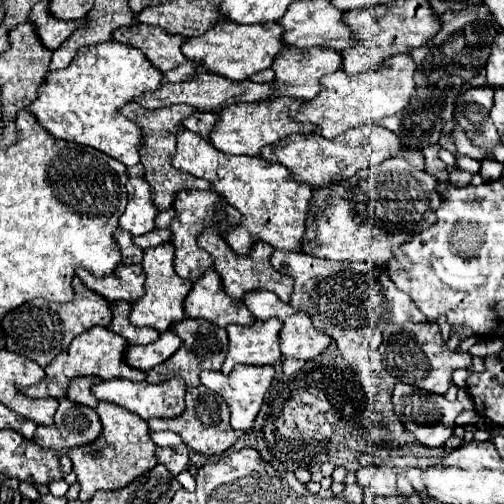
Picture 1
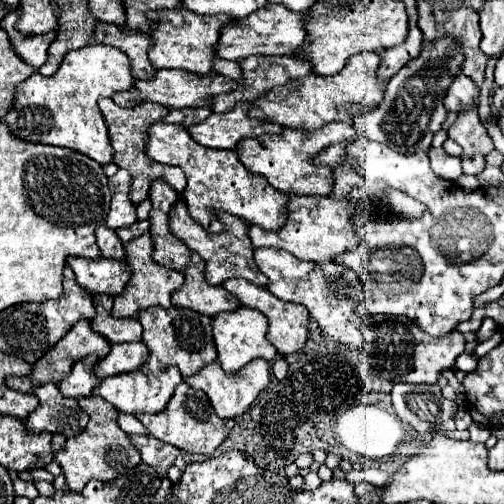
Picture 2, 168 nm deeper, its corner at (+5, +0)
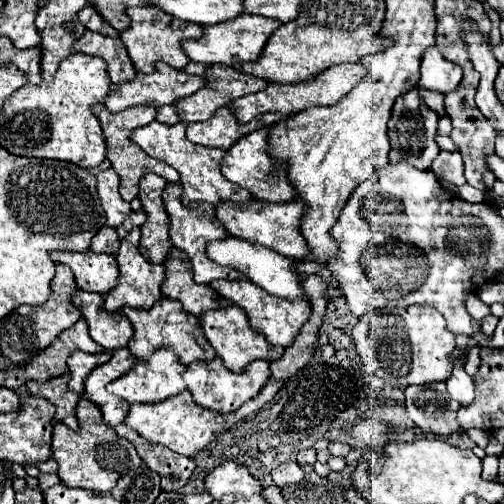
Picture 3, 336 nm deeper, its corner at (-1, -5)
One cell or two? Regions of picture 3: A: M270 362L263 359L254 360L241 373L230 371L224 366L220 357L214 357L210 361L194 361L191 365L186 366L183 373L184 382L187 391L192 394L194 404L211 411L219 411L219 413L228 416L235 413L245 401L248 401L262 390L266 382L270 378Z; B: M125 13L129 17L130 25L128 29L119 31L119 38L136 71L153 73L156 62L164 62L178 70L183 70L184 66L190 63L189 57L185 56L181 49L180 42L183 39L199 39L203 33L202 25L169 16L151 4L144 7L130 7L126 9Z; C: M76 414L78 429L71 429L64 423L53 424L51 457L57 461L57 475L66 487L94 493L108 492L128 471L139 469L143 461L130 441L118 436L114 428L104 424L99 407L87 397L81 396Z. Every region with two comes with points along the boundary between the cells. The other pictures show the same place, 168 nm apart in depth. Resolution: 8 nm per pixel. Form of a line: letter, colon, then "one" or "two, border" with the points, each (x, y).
A: one
B: one
C: one

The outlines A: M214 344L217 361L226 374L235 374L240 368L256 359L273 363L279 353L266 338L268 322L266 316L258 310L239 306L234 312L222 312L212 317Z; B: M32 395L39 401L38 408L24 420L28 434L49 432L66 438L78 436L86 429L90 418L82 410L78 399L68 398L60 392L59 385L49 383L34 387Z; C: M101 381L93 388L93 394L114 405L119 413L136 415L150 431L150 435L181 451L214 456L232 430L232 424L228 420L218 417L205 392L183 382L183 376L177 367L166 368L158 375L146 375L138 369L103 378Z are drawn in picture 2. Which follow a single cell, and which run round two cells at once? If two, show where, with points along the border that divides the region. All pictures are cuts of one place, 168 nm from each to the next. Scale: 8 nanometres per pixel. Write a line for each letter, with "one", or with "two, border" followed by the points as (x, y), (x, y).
A: one
B: one
C: two, border (182, 380), (175, 388), (163, 411), (136, 415)

